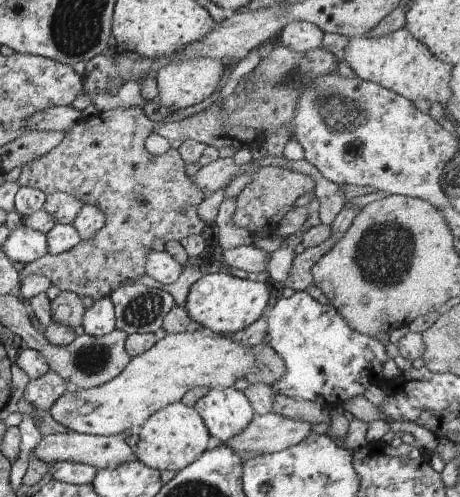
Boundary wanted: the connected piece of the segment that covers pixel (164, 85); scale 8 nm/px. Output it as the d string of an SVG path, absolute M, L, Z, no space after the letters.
M194 58L194 60L174 61L172 64L165 64L155 76L159 90L157 98L160 104L173 111L200 104L214 94L214 90L218 88L218 84L222 80L224 70L224 61L214 60L213 58Z

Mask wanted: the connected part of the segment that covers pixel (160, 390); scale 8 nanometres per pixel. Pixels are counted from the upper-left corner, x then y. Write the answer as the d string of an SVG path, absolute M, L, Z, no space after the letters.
M206 328L168 334L146 352L131 357L126 368L106 384L89 389L66 391L50 407L52 418L76 431L98 436L129 435L149 416L169 404L180 402L194 387L230 388L254 366L252 348L236 344L231 337Z

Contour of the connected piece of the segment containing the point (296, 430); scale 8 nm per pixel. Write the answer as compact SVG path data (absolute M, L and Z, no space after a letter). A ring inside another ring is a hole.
M276 413L255 415L238 436L227 440L225 444L241 457L248 452L273 453L304 442L314 432L312 425Z

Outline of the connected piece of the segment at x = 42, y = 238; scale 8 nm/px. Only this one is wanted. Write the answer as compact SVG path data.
M23 223L10 231L10 236L1 248L12 262L28 264L48 253L47 233Z

